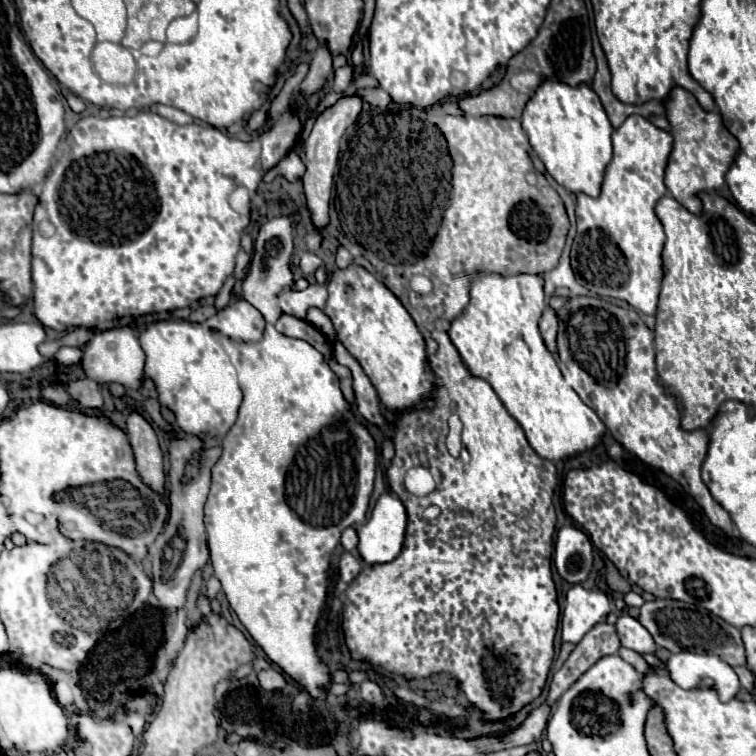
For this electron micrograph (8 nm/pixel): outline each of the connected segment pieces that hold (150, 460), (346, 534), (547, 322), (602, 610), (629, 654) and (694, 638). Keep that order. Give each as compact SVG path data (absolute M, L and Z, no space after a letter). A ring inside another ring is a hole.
M131 411L127 417L127 433L129 443L135 453L137 471L141 479L157 493L163 493L165 489L165 471L163 471L163 453L157 441L157 435L149 421L137 413Z
M347 527L345 531L343 531L343 535L341 535L341 545L343 545L343 549L345 551L355 551L355 547L357 547L357 531L353 529L353 527Z
M547 307L541 315L541 321L539 321L539 331L541 331L541 337L547 345L547 349L555 355L557 349L555 349L555 337L557 337L557 315L551 307Z
M573 585L567 591L565 609L563 609L563 615L561 615L561 637L563 637L563 641L579 643L583 639L583 635L591 627L595 627L597 623L603 623L609 613L611 613L611 601L609 601L609 597L605 593L601 593L601 591L589 591L589 589L581 587L581 585Z
M621 647L619 651L617 651L617 655L621 655L621 659L625 659L629 665L633 665L639 673L647 673L649 671L649 665L647 665L647 661L639 655L639 653L635 653L635 651L629 651L629 649L625 649L625 647Z
M653 599L653 601L645 601L639 607L637 619L651 633L657 647L663 647L671 653L679 653L683 649L701 653L701 637L703 637L703 653L717 655L731 667L745 665L745 647L741 641L741 631L725 623L721 617L715 617L713 613L705 611L703 607L675 599Z

